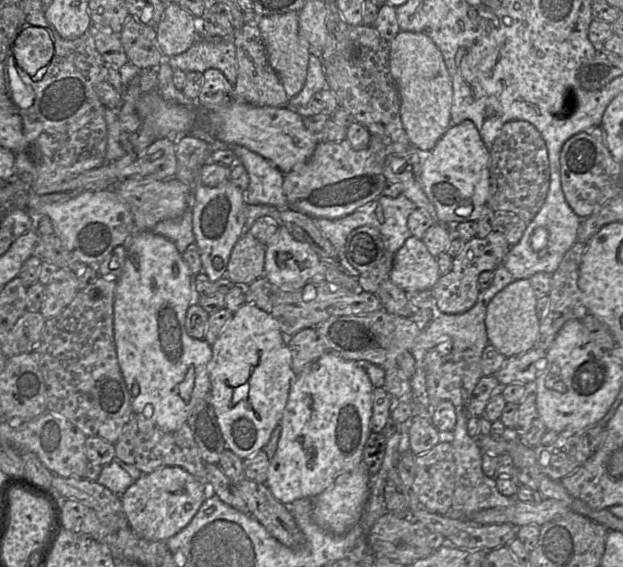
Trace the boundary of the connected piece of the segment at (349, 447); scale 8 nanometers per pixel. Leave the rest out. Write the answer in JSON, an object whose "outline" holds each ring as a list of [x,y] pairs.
{"outline":[[[328,351],[318,359],[319,368],[311,370],[308,363],[291,386],[282,419],[281,434],[273,458],[270,460],[266,486],[282,504],[301,498],[315,498],[333,485],[335,479],[354,470],[363,462],[363,449],[371,434],[370,419],[373,408],[373,389],[365,368]]]}

